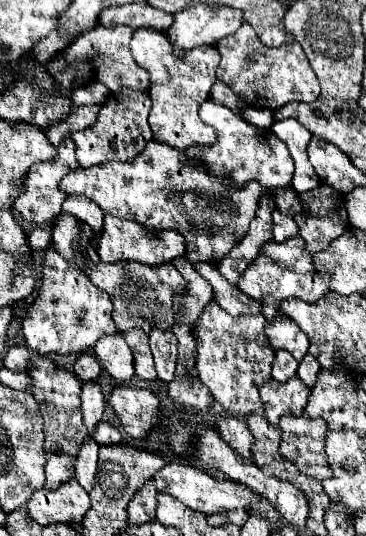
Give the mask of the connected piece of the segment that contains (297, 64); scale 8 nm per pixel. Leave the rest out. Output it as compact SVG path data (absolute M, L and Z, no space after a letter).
M243 23L233 35L223 37L217 49L221 53L217 79L227 83L247 105L257 105L257 109L279 109L289 101L311 103L319 97L319 81L299 43L267 49L261 45L253 27Z

